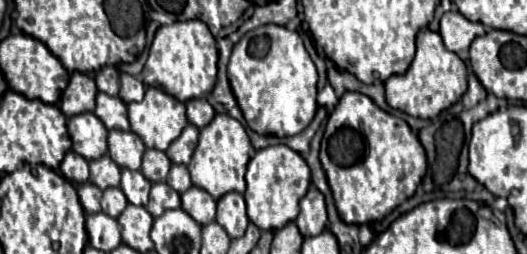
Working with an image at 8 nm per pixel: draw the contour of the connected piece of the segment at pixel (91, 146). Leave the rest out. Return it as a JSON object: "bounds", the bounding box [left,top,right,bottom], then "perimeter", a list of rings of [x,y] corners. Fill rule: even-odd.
{"bounds":[67,112,107,160],"perimeter":[[[83,112],[67,120],[73,150],[85,160],[97,160],[107,154],[107,128],[93,112]]]}

